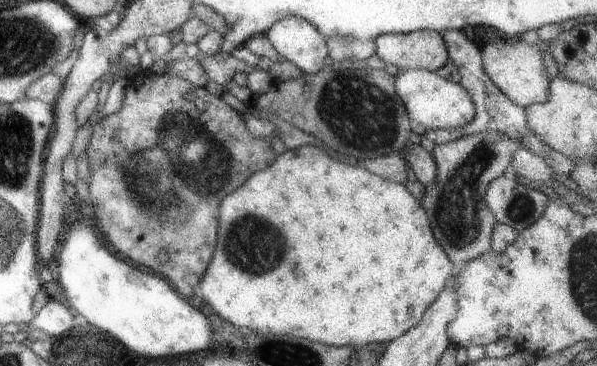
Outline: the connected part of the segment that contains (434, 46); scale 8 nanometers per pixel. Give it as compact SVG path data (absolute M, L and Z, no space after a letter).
M433 30L384 33L374 38L374 54L398 69L427 69L442 72L447 48L442 34Z

